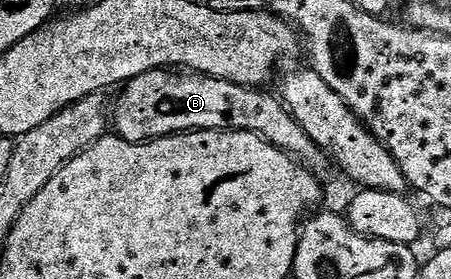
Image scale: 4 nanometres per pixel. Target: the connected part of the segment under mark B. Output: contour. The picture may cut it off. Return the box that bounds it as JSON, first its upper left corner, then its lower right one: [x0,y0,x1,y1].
[113,69,329,173]

